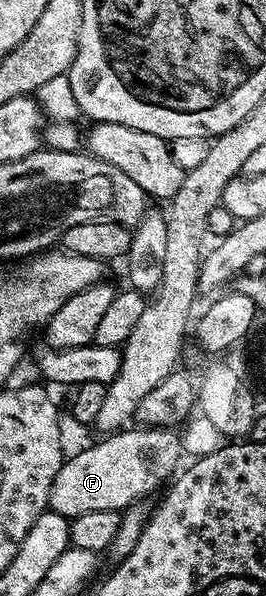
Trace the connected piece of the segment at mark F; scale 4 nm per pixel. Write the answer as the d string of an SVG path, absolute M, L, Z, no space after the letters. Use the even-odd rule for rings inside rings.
M133 426L128 430L106 435L98 444L75 453L70 460L68 457L62 463L59 474L55 474L55 482L51 482L49 508L70 518L87 514L91 510L121 512L131 504L144 501L146 499L144 496L151 495L161 483L164 485L178 471L177 459L182 456L180 435L165 426Z

